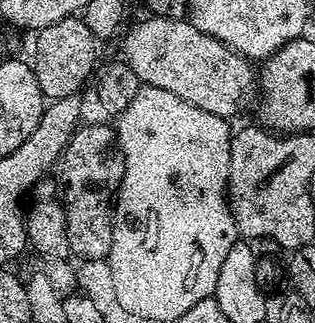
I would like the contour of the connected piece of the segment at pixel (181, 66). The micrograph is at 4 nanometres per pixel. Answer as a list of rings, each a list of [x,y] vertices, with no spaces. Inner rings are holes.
[[[159,16],[145,19],[125,33],[121,52],[145,87],[168,90],[168,94],[176,94],[176,98],[184,98],[184,102],[192,102],[192,106],[223,118],[231,118],[250,99],[255,99],[256,68],[246,57],[204,34],[204,30],[196,30],[189,19]]]

